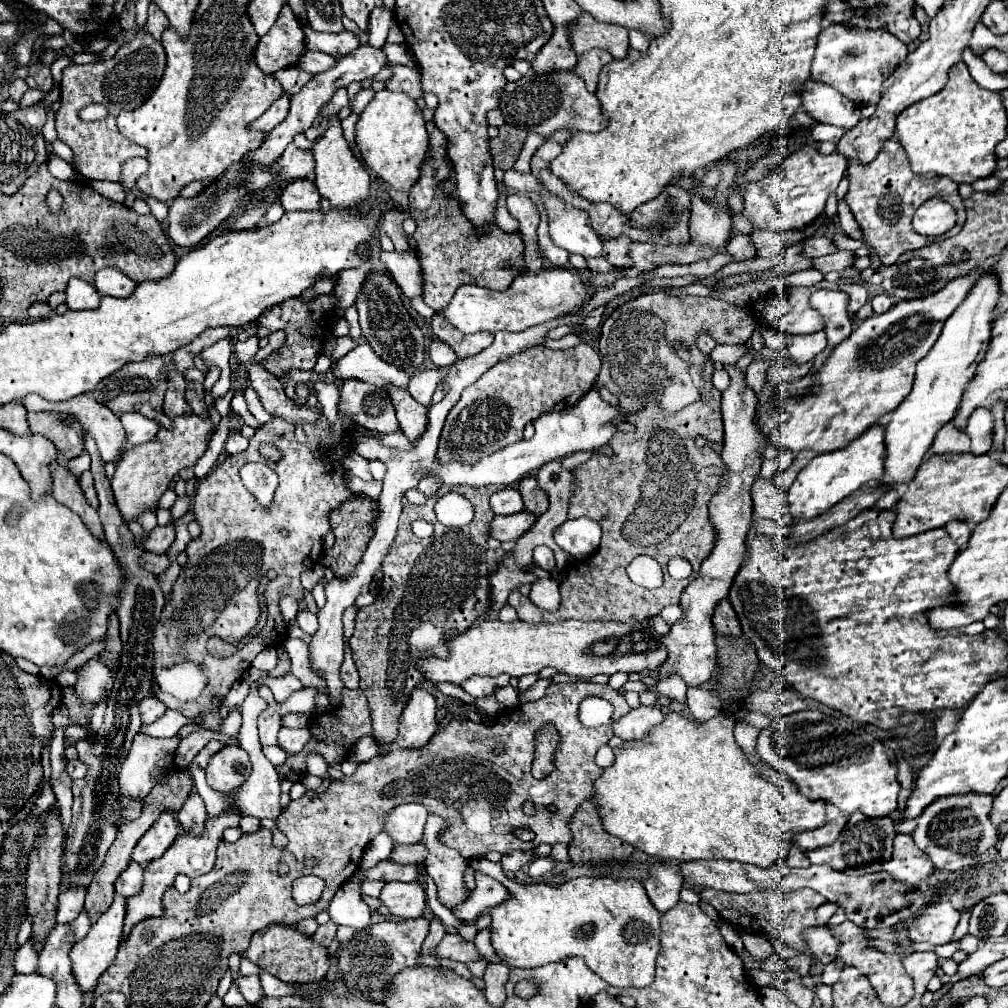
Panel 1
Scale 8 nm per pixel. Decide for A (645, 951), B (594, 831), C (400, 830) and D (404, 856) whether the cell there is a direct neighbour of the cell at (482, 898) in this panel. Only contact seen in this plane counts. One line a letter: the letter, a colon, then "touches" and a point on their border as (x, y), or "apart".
A: touches (500, 883)
B: apart
C: apart
D: apart

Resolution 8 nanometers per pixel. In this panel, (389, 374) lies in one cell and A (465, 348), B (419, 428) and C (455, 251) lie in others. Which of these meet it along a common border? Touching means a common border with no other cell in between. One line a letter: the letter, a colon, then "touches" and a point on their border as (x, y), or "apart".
A: apart
B: touches (397, 387)
C: apart

